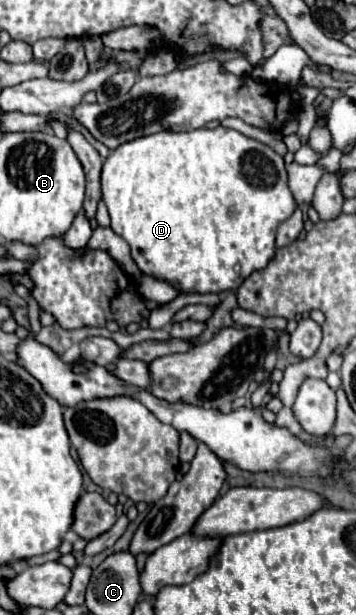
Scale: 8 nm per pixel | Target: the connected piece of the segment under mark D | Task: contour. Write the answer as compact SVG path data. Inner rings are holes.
M216 127L216 129L194 129L194 131L162 131L162 133L154 133L148 137L138 137L134 141L128 141L124 145L120 145L118 149L114 149L108 159L104 161L102 167L102 197L108 205L108 213L110 213L110 227L114 229L114 233L118 233L132 249L132 257L136 261L136 265L140 267L142 273L146 275L154 275L156 279L168 281L172 283L176 289L180 289L182 293L218 293L218 291L234 291L238 289L246 277L250 277L250 273L264 269L268 265L268 261L274 257L274 235L276 235L276 227L294 213L296 209L296 201L294 195L288 189L288 173L284 167L284 159L270 149L268 145L254 141L234 129L226 129L226 127Z

